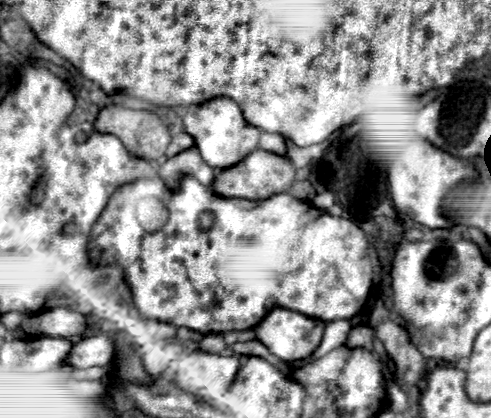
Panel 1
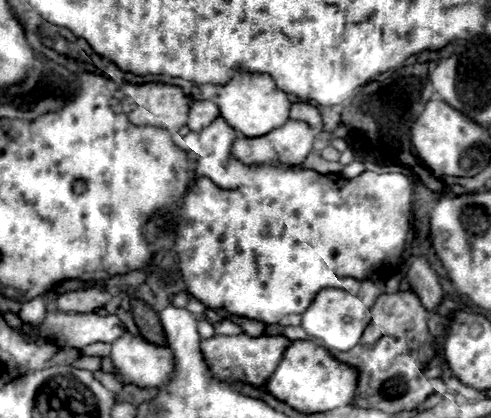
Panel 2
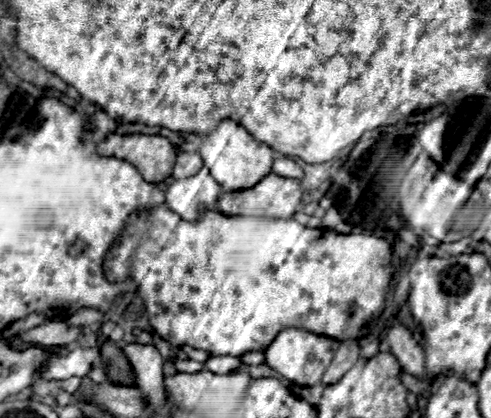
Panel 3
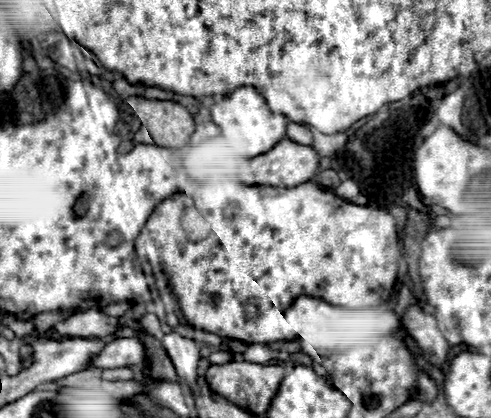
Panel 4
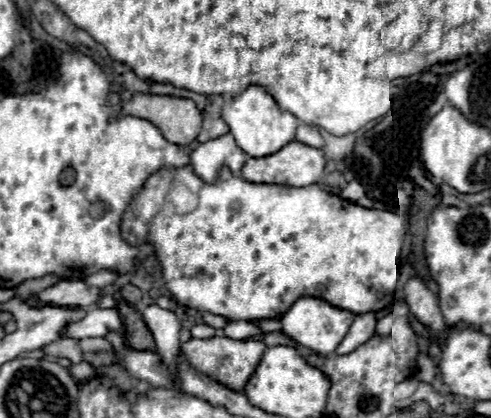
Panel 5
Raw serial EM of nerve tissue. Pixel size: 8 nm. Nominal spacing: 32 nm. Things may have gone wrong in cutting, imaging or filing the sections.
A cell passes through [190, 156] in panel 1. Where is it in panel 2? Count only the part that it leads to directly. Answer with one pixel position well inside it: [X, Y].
[210, 150]

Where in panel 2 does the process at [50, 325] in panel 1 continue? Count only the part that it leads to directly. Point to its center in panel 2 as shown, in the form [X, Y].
[76, 301]

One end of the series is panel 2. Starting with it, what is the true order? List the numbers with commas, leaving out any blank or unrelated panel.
2, 3, 5, 4, 1

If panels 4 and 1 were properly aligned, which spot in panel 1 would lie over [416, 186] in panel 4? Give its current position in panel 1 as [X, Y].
[391, 199]

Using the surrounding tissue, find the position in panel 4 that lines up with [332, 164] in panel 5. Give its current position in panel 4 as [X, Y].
[325, 163]

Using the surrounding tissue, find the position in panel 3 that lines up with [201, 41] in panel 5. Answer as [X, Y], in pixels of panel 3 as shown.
[172, 76]

